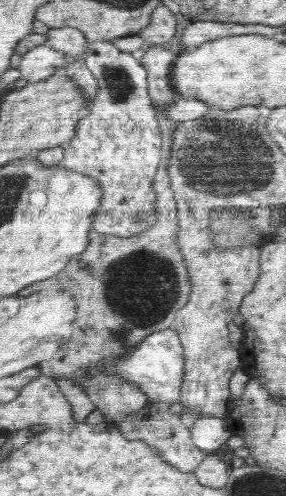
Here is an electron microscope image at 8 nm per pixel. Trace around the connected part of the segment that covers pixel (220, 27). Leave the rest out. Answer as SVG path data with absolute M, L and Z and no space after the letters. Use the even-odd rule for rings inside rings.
M215 20L194 21L187 24L180 37L180 44L188 50L220 37L232 36L234 33L239 33L239 25L215 23Z

